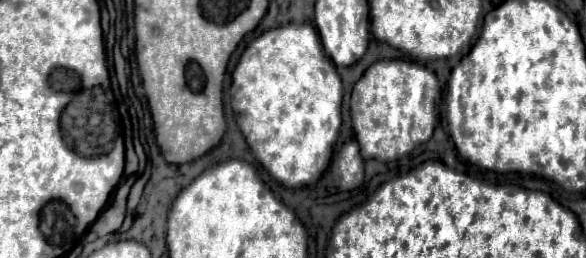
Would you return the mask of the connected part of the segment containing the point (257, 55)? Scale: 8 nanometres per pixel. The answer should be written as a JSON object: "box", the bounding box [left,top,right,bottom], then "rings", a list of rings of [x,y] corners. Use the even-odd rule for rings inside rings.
{"box":[232,25,342,187],"rings":[[[284,25],[262,33],[242,53],[232,73],[232,109],[236,123],[262,167],[284,187],[302,187],[318,181],[328,169],[340,131],[342,83],[332,61],[324,55],[312,25]]]}

